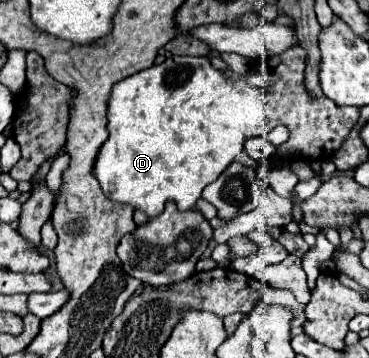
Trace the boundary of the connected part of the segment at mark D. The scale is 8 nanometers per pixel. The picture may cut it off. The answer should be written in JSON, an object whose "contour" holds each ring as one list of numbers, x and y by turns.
{"contour":[[172,56,172,58,166,58,162,64,154,64,146,70,140,70,128,78,124,78,122,82,118,82,114,88,112,88,112,94,110,94,110,100,108,100,108,140,102,144,100,152,98,152,98,158,96,158,96,166,94,166,94,174,104,190,106,196,110,196,112,200,118,200,118,202,124,202,124,204,130,204,132,208,138,208,142,212,148,214,148,218,154,218,158,216,162,210,164,210,164,204,168,200,174,200,178,204,178,210,186,212,186,210,192,210,196,200,200,198,202,190,212,184,228,166,230,162,242,152,244,148,244,116,242,116,242,104,240,104,240,96,243,98,249,98,249,91,251,86,234,86,232,80,228,76,224,76,220,70,216,70,212,64,210,64,210,58,208,56]]}

